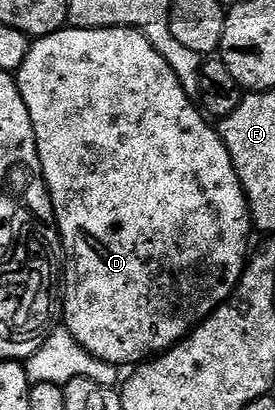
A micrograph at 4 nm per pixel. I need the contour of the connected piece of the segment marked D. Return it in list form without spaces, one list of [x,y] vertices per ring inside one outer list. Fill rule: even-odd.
[[[65,26],[60,32],[40,36],[32,43],[25,62],[18,70],[17,79],[21,90],[21,98],[25,98],[25,106],[29,110],[29,118],[33,122],[33,134],[35,135],[35,145],[39,155],[37,167],[43,172],[43,181],[47,183],[47,193],[51,196],[51,205],[55,211],[55,222],[59,225],[61,252],[65,257],[65,283],[61,288],[61,320],[67,332],[73,334],[73,338],[77,338],[77,342],[82,348],[89,350],[89,354],[93,354],[98,360],[103,360],[112,366],[118,366],[118,364],[135,366],[156,354],[166,352],[168,348],[175,347],[180,340],[187,339],[196,324],[206,320],[219,305],[224,304],[231,297],[231,293],[235,291],[235,287],[239,284],[239,279],[249,259],[247,239],[250,238],[251,232],[253,233],[251,210],[247,206],[247,196],[237,178],[237,170],[229,158],[229,150],[225,146],[225,142],[219,137],[218,131],[212,125],[211,128],[207,125],[209,123],[208,117],[196,107],[192,97],[185,94],[185,90],[179,81],[179,75],[169,66],[169,62],[165,62],[165,58],[161,58],[159,51],[152,46],[151,39],[139,31],[138,28],[77,28]]]

